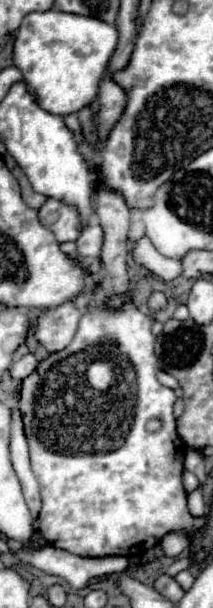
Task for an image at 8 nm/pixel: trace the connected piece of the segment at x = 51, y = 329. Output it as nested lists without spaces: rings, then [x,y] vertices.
[[[65,301],[59,307],[43,309],[37,315],[37,327],[33,331],[33,337],[49,351],[61,351],[65,349],[75,333],[73,325],[73,303]]]

